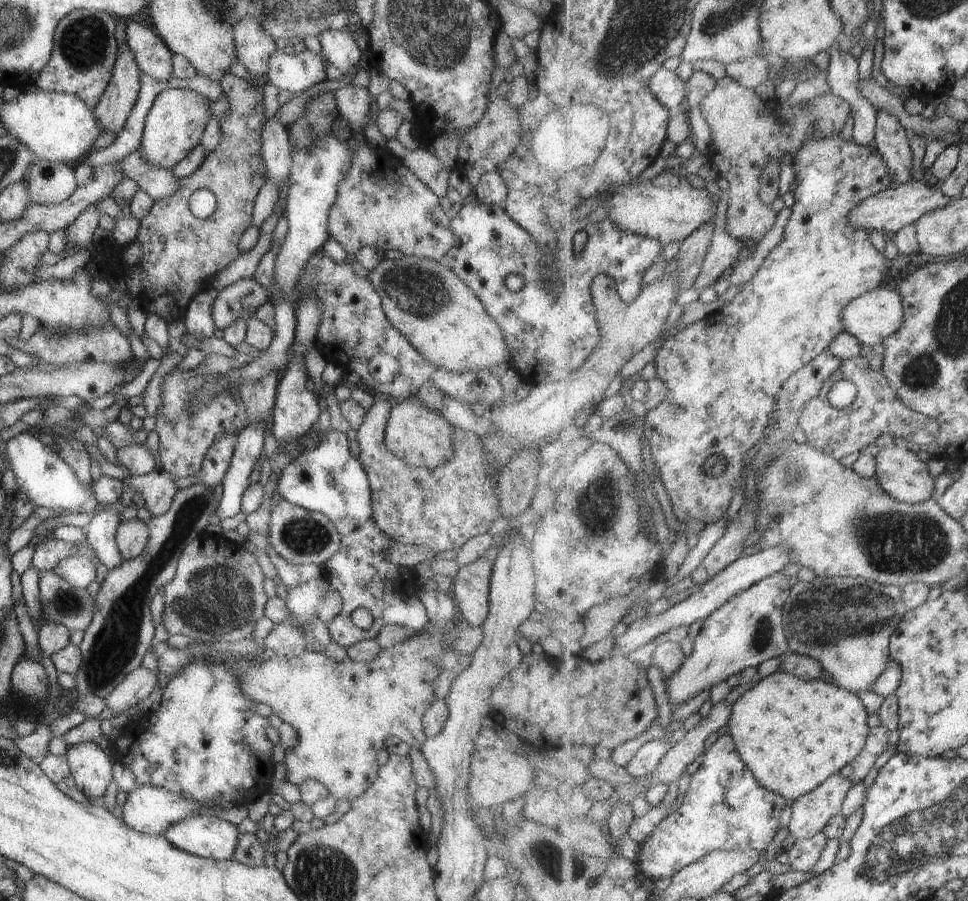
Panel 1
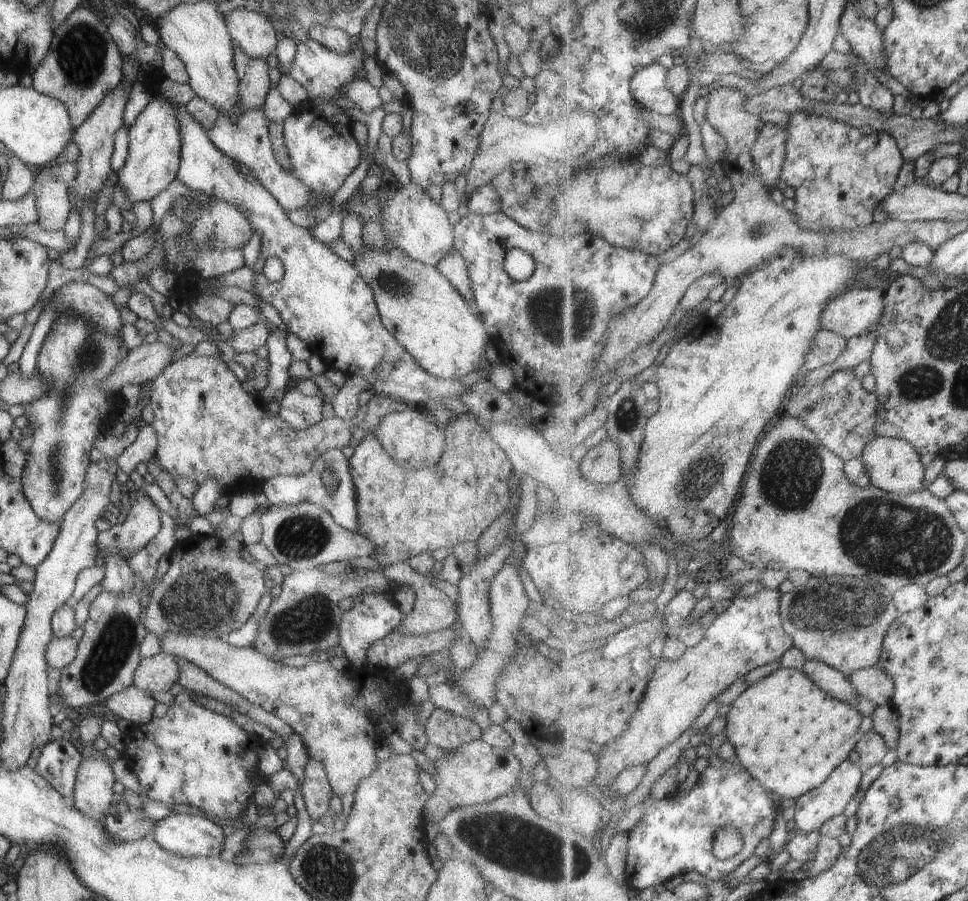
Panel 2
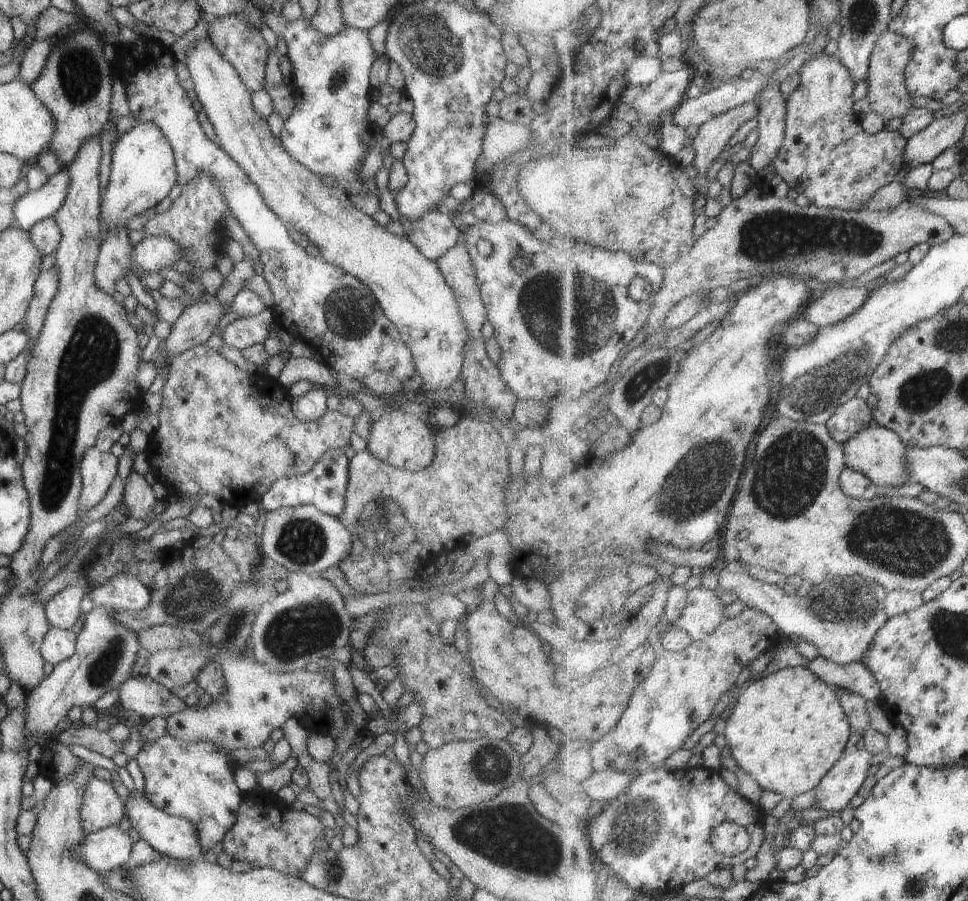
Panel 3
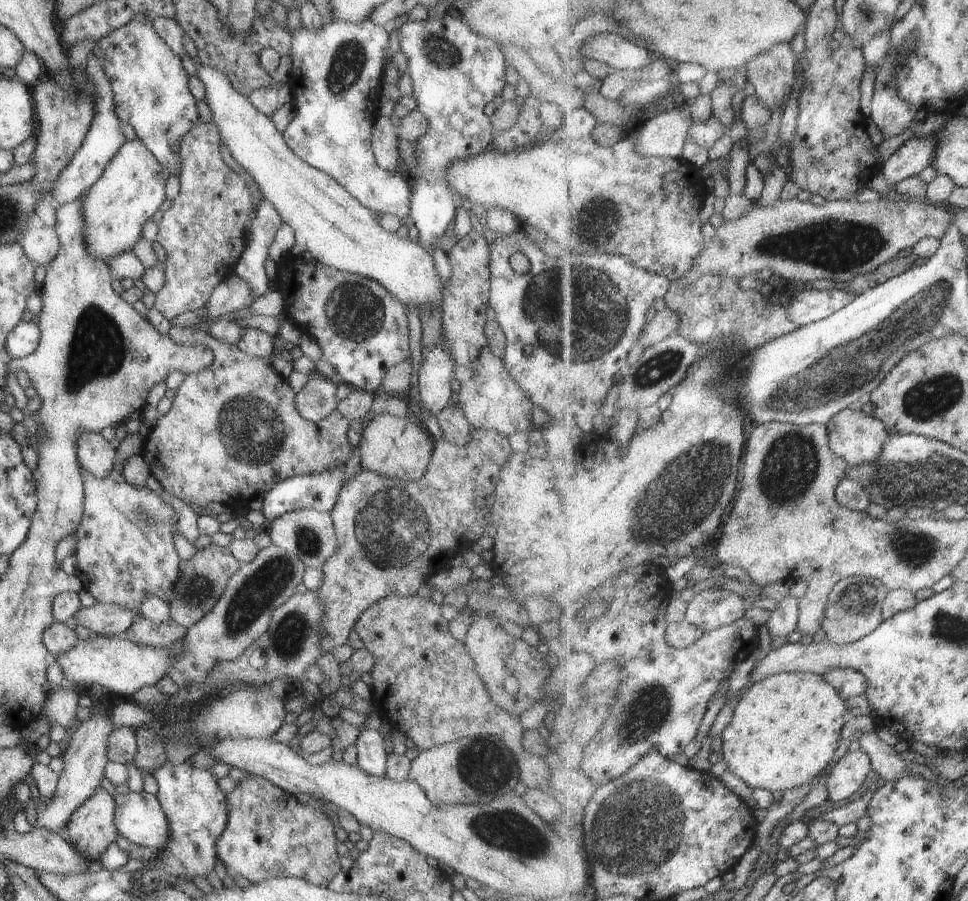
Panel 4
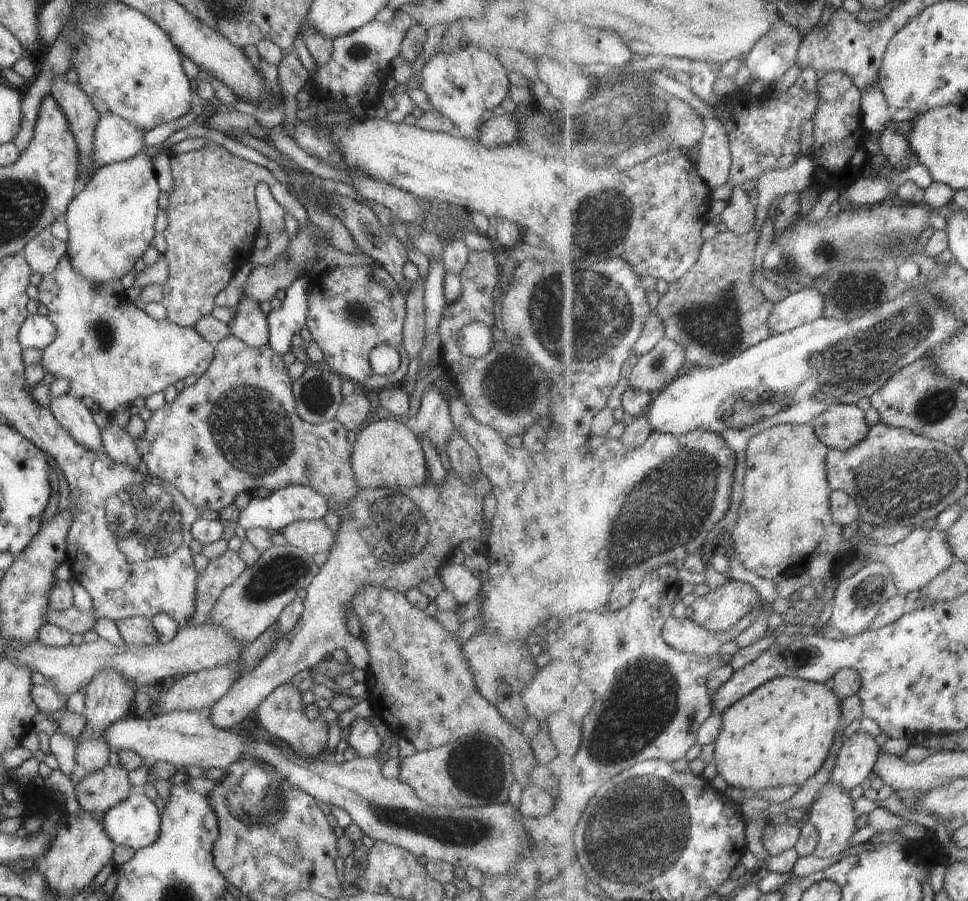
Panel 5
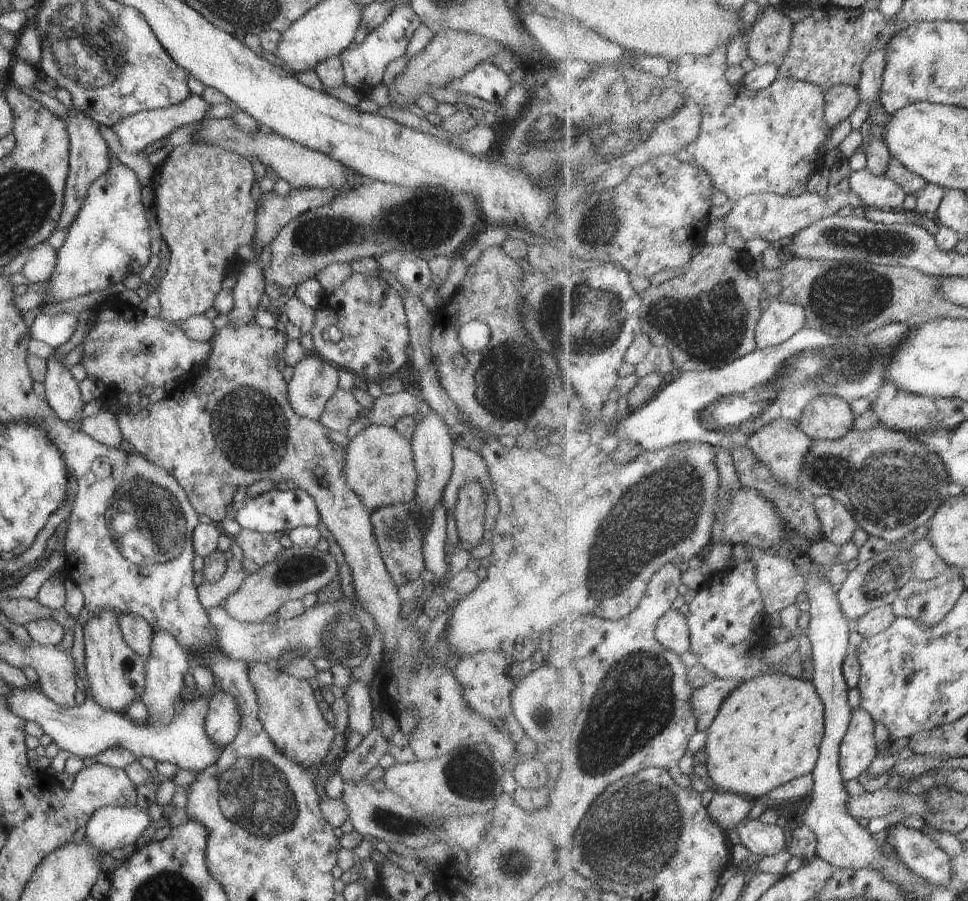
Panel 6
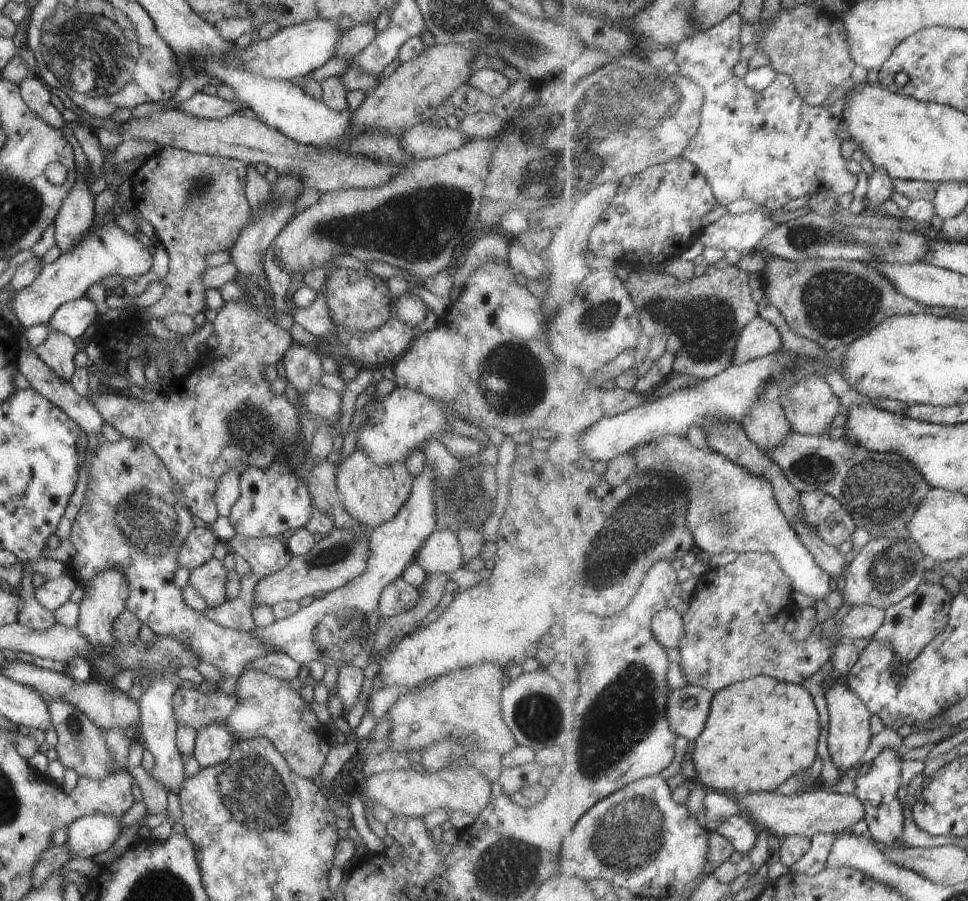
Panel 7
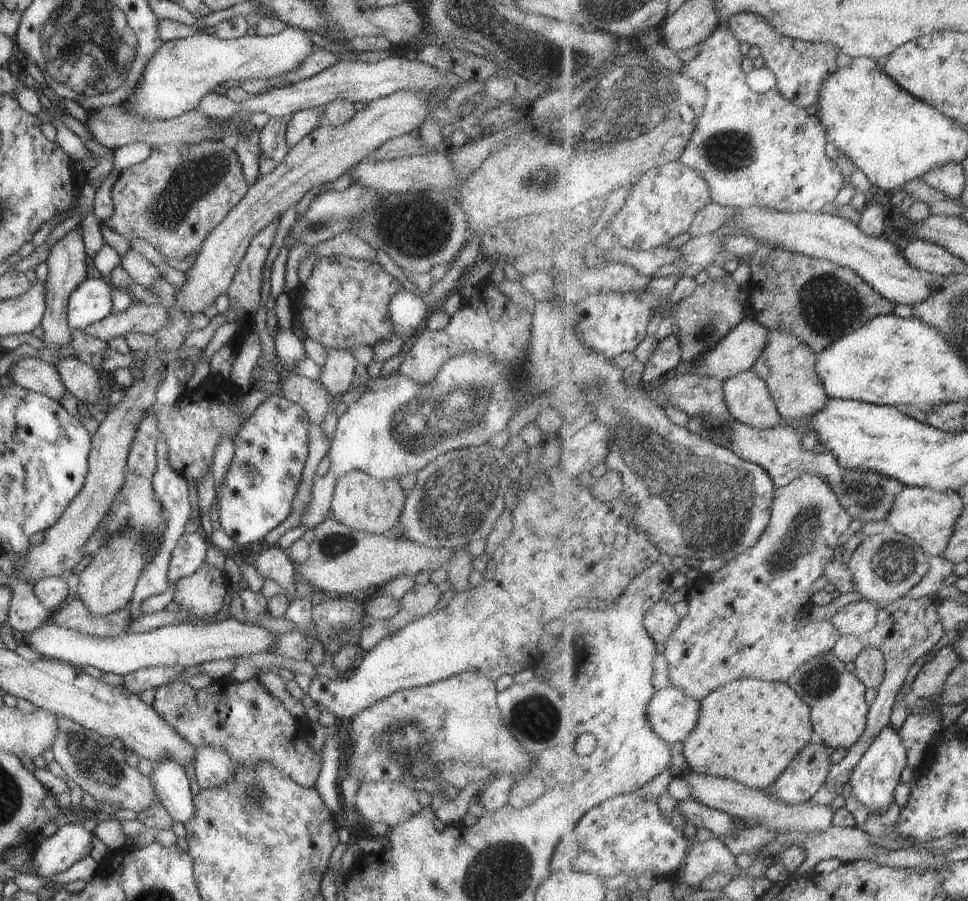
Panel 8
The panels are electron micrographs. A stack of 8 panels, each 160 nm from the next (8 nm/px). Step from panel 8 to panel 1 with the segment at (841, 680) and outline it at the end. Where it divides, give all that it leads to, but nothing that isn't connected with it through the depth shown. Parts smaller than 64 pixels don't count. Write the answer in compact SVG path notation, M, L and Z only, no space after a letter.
M840 773L830 776L813 792L800 796L792 804L792 817L787 826L795 840L803 840L824 830L829 821L842 812L844 800L854 785Z

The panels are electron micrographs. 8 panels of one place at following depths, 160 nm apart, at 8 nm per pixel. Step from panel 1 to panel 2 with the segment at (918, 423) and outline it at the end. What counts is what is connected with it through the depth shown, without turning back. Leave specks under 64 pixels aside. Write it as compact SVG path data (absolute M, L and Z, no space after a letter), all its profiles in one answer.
M839 370L825 381L823 384L824 396L813 402L809 406L809 410L803 416L797 416L797 420L801 420L803 426L807 426L809 430L813 430L820 442L827 446L829 450L835 452L844 462L857 459L863 456L865 448L869 446L869 442L873 442L877 438L876 426L879 421L879 398L876 392L868 392L861 386L861 381L854 375L854 370Z

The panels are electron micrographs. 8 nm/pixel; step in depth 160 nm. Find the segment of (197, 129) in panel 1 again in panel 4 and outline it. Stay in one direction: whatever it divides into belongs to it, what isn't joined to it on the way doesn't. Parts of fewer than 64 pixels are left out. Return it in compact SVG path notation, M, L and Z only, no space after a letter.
M139 139L125 141L107 163L101 176L84 194L81 207L81 236L85 252L97 259L103 259L107 264L107 259L110 257L116 257L122 252L131 250L131 246L137 242L139 237L142 237L141 226L143 226L143 222L150 219L161 202L165 200L164 188L168 178L167 172L161 168L157 159Z

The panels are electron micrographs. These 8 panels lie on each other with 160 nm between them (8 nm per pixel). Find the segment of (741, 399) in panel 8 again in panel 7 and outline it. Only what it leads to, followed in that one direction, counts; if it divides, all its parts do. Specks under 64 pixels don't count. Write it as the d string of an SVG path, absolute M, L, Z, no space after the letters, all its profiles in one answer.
M770 400L754 404L744 416L741 426L763 451L780 445L793 431L786 410L779 402Z

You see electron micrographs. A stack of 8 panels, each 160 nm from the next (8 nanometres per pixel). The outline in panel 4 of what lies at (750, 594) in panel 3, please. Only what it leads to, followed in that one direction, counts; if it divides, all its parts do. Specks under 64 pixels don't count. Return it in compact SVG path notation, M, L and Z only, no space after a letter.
M847 577L836 583L829 595L822 630L826 640L836 645L846 645L857 642L871 634L884 621L882 604L888 595L888 586L873 577Z

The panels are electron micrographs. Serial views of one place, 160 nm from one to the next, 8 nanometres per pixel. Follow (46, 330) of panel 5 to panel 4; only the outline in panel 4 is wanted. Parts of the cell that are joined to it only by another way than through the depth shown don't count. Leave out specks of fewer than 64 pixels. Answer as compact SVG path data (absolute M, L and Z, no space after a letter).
M19 321L5 339L5 350L11 359L20 359L37 348L39 327L32 321Z

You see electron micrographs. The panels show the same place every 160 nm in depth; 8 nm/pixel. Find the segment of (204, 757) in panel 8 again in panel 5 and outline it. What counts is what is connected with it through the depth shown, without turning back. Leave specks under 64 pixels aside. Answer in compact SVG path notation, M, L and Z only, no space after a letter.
M451 468L446 471L441 486L433 486L430 480L411 488L359 489L355 496L348 501L346 509L339 521L336 540L329 548L329 554L323 565L319 567L313 580L304 589L306 590L303 610L300 619L286 635L283 635L273 647L260 659L256 666L236 678L230 688L225 691L211 706L209 706L209 721L214 727L228 731L231 726L239 724L249 712L256 710L259 703L274 688L286 683L304 668L311 668L323 659L325 654L333 649L343 649L348 655L353 667L366 670L370 656L364 642L358 637L352 637L345 627L345 609L351 608L350 598L363 586L371 585L396 590L404 593L407 589L417 586L421 580L432 577L442 567L451 548L465 538L479 538L482 528L481 502L483 496L490 491L488 478L479 472L469 483L463 481Z

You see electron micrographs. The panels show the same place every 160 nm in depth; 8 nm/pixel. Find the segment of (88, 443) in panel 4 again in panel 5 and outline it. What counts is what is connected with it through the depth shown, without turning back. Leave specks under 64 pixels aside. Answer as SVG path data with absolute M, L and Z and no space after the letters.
M62 393L50 397L48 409L78 445L89 450L101 449L100 429L93 423L90 410L80 400L72 394Z

